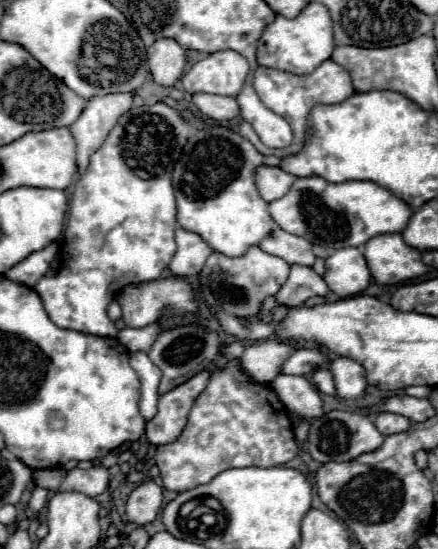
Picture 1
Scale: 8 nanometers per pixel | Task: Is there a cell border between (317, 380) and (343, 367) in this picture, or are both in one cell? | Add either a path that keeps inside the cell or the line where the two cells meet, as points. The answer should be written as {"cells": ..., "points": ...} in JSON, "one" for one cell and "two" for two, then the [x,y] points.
{"cells":"two","points":[[326,364],[328,370],[330,370],[333,376],[333,381],[335,384],[335,395]]}

